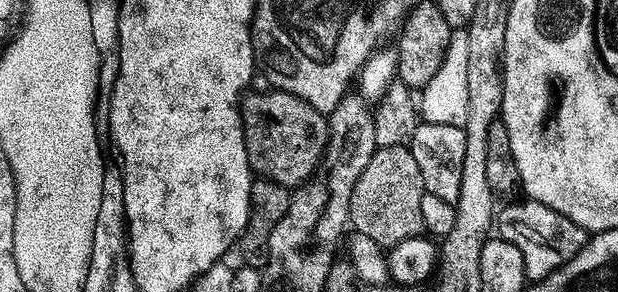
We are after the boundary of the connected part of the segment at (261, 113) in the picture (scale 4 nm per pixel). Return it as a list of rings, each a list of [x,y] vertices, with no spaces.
[[[270,88],[268,92],[250,92],[240,105],[249,168],[258,178],[266,181],[274,181],[286,187],[301,187],[319,169],[319,162],[329,146],[326,114],[281,89]]]

